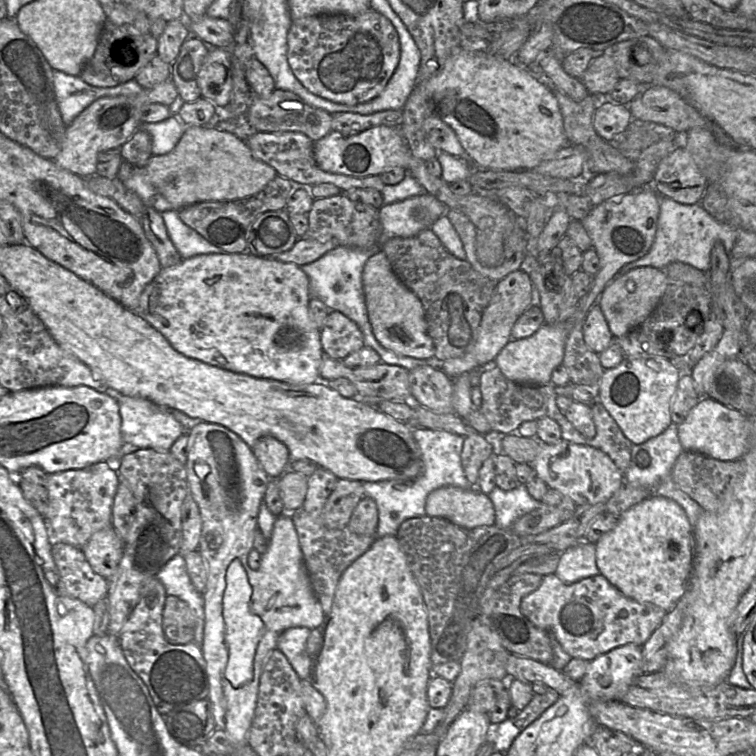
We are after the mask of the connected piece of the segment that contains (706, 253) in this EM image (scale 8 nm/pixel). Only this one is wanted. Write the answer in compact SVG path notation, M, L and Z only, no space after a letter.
M661 197L656 235L650 250L642 258L623 266L617 273L616 278L638 267L649 266L663 270L673 262L685 263L707 273L710 269L712 248L716 242L721 242L724 245L730 259L740 259L732 256L737 231L738 227L732 227L716 220L701 204L686 205L669 197Z

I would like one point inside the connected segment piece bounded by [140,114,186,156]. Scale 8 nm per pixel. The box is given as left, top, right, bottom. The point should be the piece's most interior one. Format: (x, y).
(165, 135)

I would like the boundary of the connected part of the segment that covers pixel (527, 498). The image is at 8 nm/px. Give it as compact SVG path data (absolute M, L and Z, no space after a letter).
M522 483L509 491L496 486L488 497L495 508L496 526L505 530L510 530L518 518L537 509L541 504L529 494L526 484Z

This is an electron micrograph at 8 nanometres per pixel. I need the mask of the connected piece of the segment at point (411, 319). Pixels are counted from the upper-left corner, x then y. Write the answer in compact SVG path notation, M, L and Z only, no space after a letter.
M381 250L365 263L362 284L369 322L377 341L386 349L402 356L426 359L435 356L435 346L427 331L421 300L396 276Z

